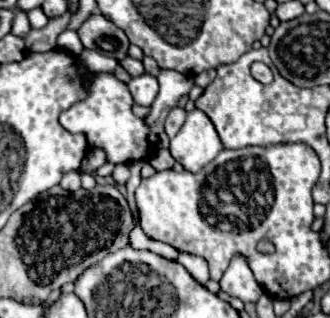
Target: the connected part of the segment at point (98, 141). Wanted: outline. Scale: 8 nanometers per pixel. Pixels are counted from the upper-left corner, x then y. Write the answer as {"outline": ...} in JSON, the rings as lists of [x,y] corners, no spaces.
{"outline":[[[92,74],[90,94],[86,100],[74,104],[62,112],[60,124],[70,132],[84,132],[92,148],[102,148],[112,164],[128,164],[136,160],[148,160],[154,154],[146,140],[146,124],[142,118],[132,114],[132,96],[124,82],[114,74]]]}

